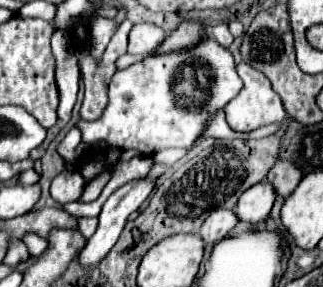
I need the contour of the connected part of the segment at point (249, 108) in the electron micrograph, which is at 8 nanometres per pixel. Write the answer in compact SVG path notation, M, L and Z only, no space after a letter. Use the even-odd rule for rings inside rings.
M249 63L237 65L237 73L243 79L243 89L225 107L229 127L239 133L249 133L263 125L282 122L286 111L269 79Z

